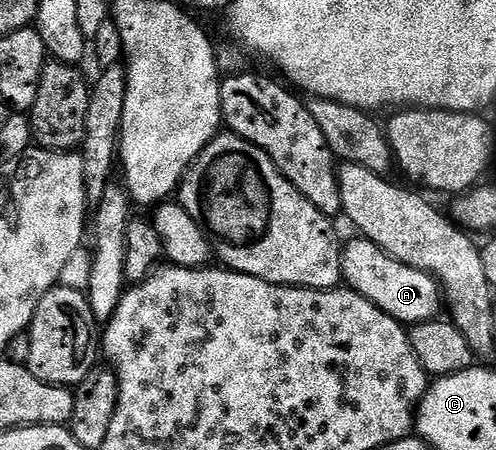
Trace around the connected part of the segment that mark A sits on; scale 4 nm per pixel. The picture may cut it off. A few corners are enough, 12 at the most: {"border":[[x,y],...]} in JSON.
{"border":[[356,238],[341,250],[344,283],[406,326],[443,308],[423,270]]}

